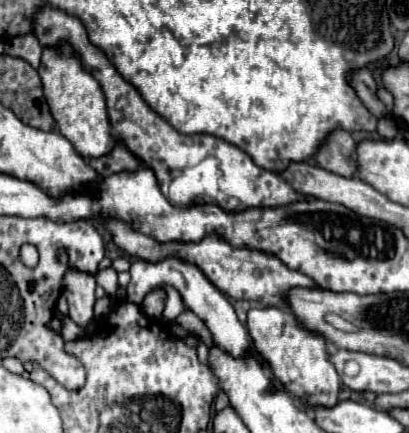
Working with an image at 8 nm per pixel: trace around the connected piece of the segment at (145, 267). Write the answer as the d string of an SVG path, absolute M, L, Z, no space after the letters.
M165 258L161 262L141 262L141 260L135 260L131 264L131 282L127 286L129 290L129 302L143 302L143 296L147 292L151 292L155 286L173 286L181 298L183 298L183 304L193 312L197 314L205 324L207 328L211 330L213 334L213 340L219 348L227 350L229 354L243 354L247 350L253 350L251 342L247 340L247 330L245 326L237 320L237 314L231 306L231 302L225 298L225 294L207 280L207 276L191 262L185 262L185 260L179 260L179 258Z

